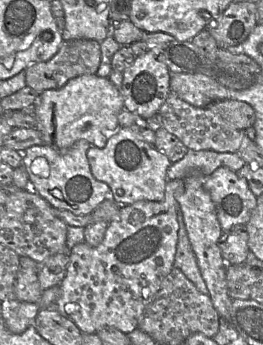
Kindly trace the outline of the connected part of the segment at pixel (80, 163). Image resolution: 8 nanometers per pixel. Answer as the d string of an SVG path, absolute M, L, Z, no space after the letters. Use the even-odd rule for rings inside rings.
M79 140L65 150L48 143L24 150L22 167L29 176L30 189L54 208L68 210L76 215L91 214L103 201L111 197L110 187L91 173L87 158L87 150L91 146L86 140Z

